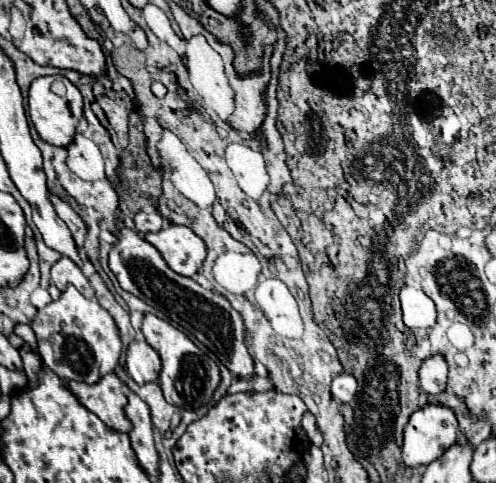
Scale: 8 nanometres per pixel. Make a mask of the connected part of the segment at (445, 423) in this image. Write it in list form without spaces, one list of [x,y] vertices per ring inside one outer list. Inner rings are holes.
[[[427,403],[425,407],[417,409],[405,427],[405,439],[403,439],[403,463],[407,467],[421,467],[429,465],[433,459],[437,459],[447,445],[453,445],[457,441],[459,423],[455,417],[455,411],[451,407],[445,407],[441,403]]]

